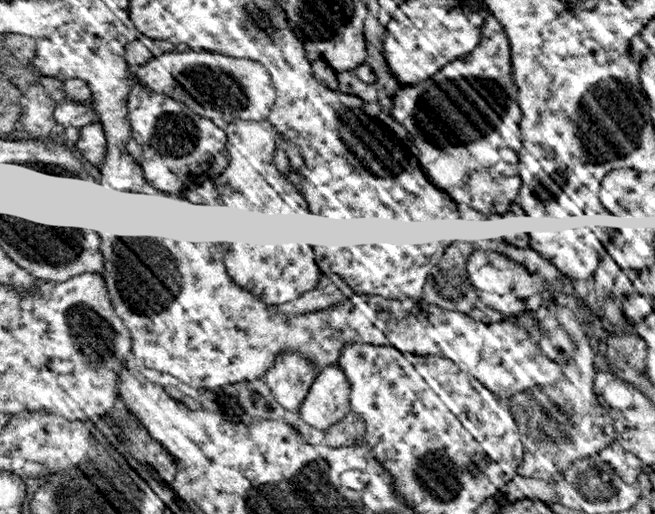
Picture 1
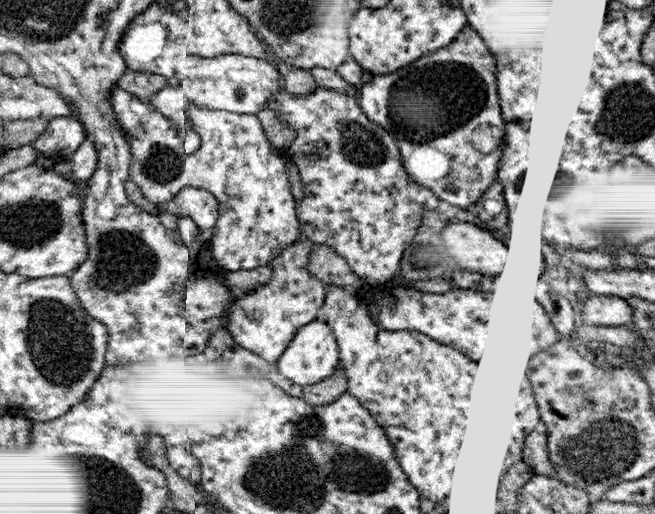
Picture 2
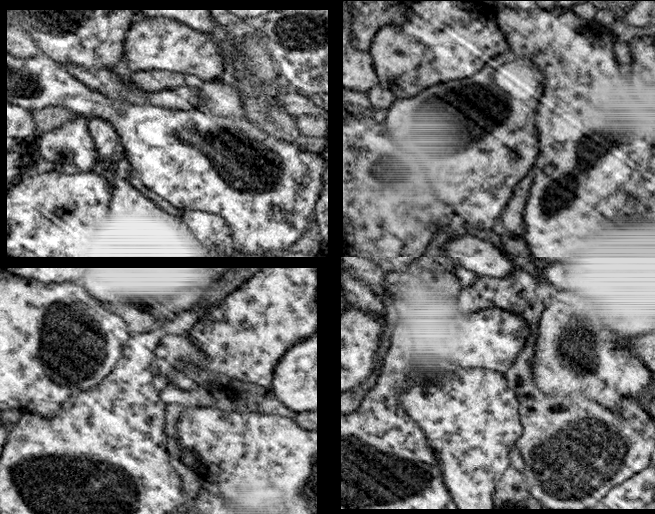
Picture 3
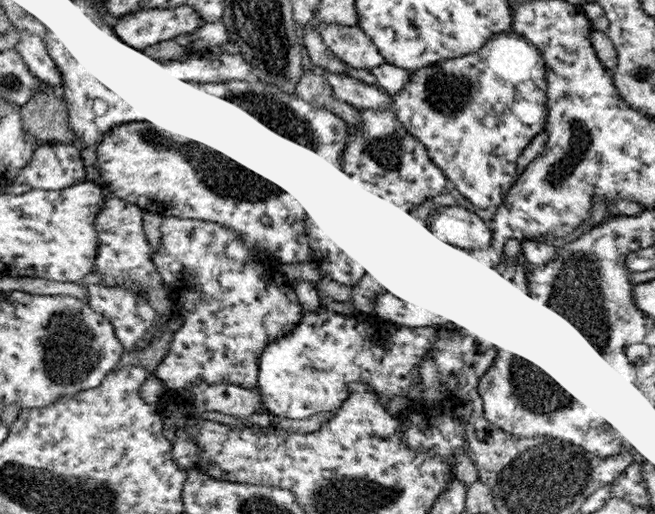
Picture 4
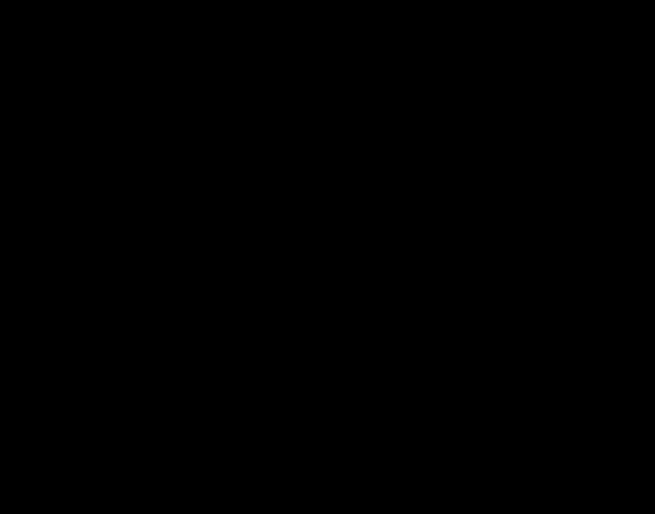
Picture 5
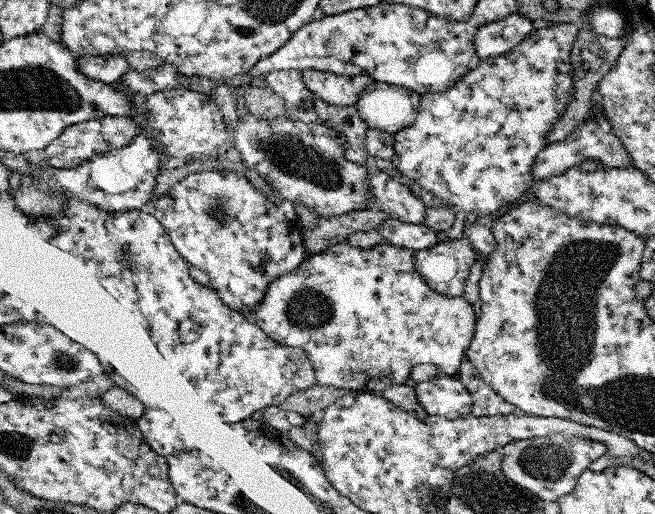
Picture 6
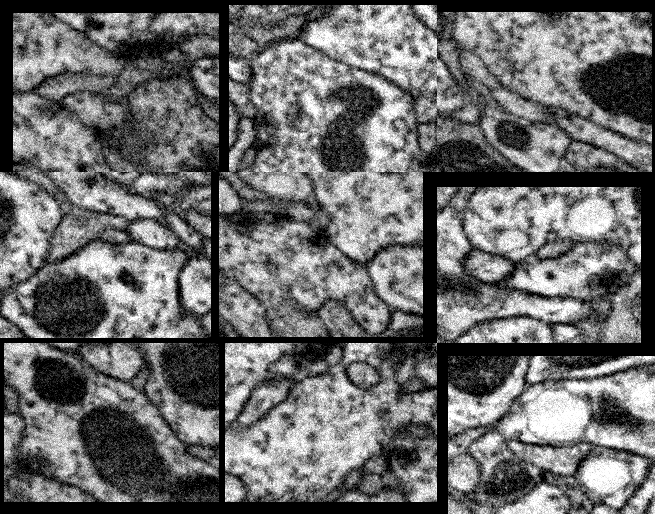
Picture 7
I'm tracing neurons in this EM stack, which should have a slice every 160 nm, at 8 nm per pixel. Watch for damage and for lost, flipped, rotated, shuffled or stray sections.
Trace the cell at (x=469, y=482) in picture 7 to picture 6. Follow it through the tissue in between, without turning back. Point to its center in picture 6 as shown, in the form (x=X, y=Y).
(x=265, y=103)

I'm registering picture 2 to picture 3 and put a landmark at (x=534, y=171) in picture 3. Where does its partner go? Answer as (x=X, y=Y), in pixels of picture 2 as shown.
(x=504, y=154)

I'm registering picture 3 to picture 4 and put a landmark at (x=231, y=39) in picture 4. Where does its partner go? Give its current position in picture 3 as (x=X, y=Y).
(x=219, y=75)

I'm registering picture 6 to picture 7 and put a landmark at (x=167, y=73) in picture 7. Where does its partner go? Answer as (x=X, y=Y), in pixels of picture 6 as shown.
(x=379, y=394)

